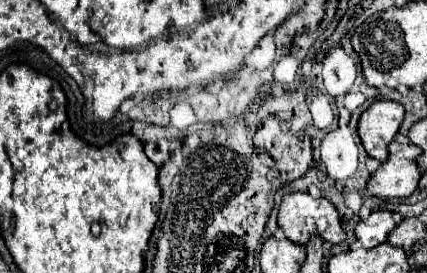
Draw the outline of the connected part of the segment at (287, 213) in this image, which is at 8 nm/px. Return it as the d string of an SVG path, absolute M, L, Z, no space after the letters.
M290 192L282 198L278 212L278 226L284 230L288 240L294 240L298 244L306 244L314 234L318 234L322 240L328 240L332 244L340 244L346 240L346 232L342 230L340 216L334 204L324 196L312 198L308 192Z

